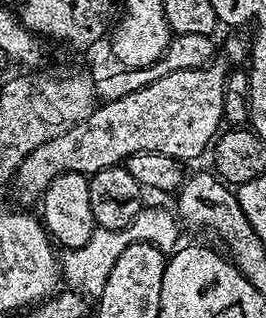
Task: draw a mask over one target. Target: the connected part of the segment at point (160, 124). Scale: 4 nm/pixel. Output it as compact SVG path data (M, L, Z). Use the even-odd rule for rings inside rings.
M230 38L222 44L220 55L205 66L172 72L130 94L115 95L107 104L99 103L84 122L36 146L20 162L16 171L19 198L26 204L35 203L60 174L93 174L121 165L134 153L164 153L183 162L200 157L205 150L207 153L224 122L226 80L232 66L241 65L238 63L243 63L249 52L242 39Z

